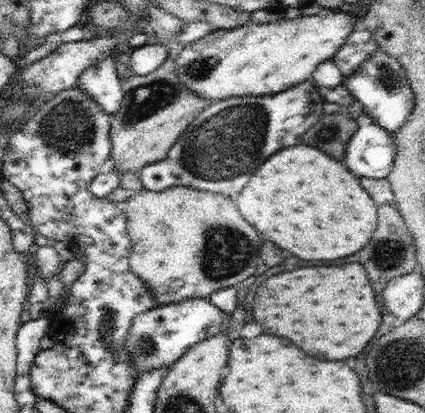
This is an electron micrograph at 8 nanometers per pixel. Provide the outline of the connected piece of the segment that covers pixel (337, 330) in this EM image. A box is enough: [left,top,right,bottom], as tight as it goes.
[253,263,381,361]

